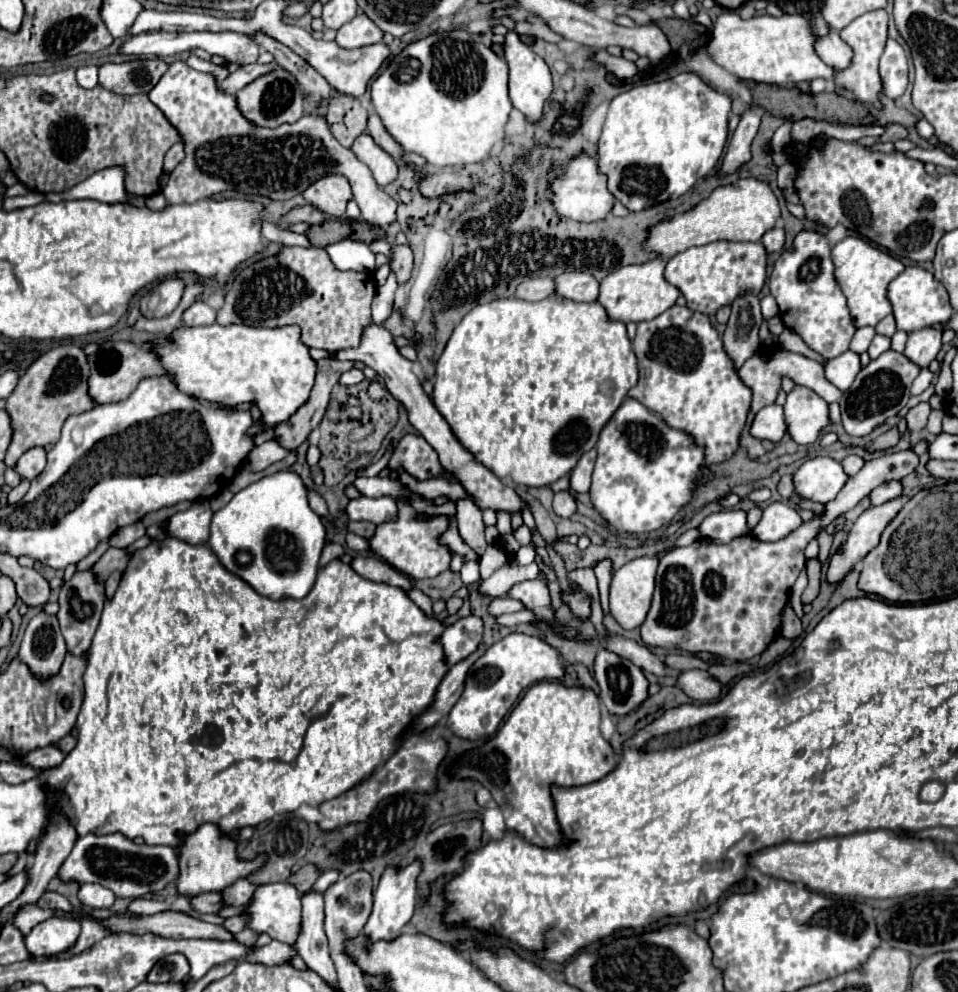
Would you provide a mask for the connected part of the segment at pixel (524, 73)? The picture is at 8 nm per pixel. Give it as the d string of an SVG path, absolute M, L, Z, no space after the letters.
M508 32L506 40L504 40L504 58L508 62L510 68L510 100L512 106L518 108L524 116L528 116L530 120L538 120L542 116L542 108L544 102L548 100L550 92L552 92L552 76L550 76L550 68L546 66L546 62L532 52L530 46L526 46L518 34Z

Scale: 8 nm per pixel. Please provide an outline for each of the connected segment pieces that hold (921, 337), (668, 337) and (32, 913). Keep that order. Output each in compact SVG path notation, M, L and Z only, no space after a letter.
M922 328L908 334L904 354L920 368L928 368L928 364L938 356L940 348L942 348L942 332L936 328Z
M672 306L654 320L638 322L632 348L638 358L640 380L628 396L658 412L672 428L690 432L696 444L706 448L708 466L728 460L740 442L752 392L738 378L710 318L690 312L686 306Z
M24 906L20 912L16 912L12 924L26 936L30 932L30 928L34 928L38 924L38 906Z

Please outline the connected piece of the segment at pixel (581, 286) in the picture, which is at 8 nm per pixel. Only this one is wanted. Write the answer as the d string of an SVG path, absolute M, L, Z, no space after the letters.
M564 272L554 278L556 294L574 302L594 302L598 298L600 282L586 272Z

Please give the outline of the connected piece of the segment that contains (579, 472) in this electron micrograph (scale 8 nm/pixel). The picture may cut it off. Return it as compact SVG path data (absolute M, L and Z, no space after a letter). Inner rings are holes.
M588 450L580 458L576 468L572 470L572 478L570 478L570 488L572 490L576 490L576 492L588 492L590 490L590 478L592 478L594 462L596 462L596 450Z

